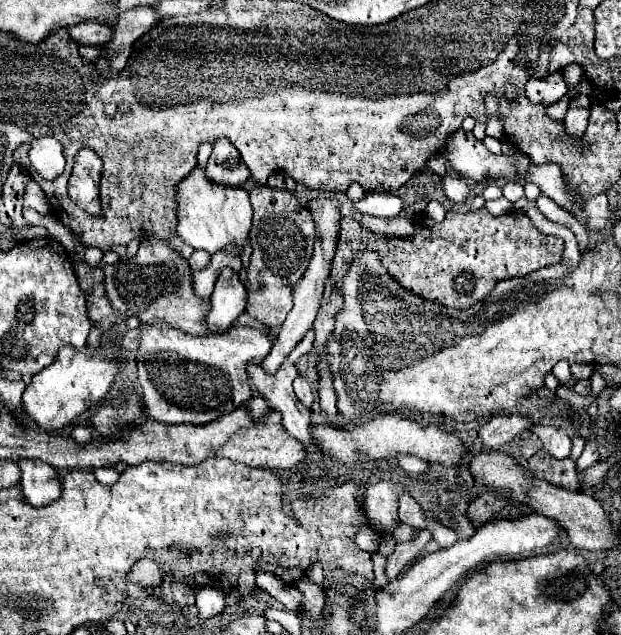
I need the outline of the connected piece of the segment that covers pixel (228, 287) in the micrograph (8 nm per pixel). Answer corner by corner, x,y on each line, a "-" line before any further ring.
226,267
212,293
212,309
208,313
208,327
212,331
228,329
246,309
246,287
240,281
238,273

